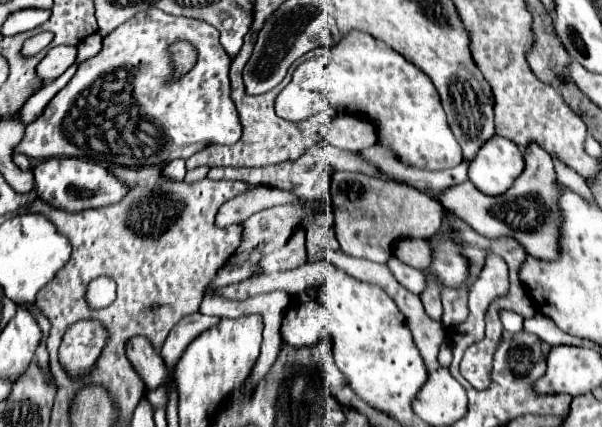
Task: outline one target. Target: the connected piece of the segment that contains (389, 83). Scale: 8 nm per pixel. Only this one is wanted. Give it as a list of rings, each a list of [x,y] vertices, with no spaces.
[[[352,31],[329,49],[318,47],[316,52],[310,52],[310,58],[296,67],[292,81],[274,99],[274,109],[278,117],[288,121],[318,117],[318,131],[324,144],[328,143],[324,139],[324,125],[334,117],[350,115],[376,121],[384,145],[410,165],[426,163],[426,169],[438,171],[462,161],[460,145],[446,123],[432,81],[418,71],[418,67],[404,61],[394,49],[368,33]]]

